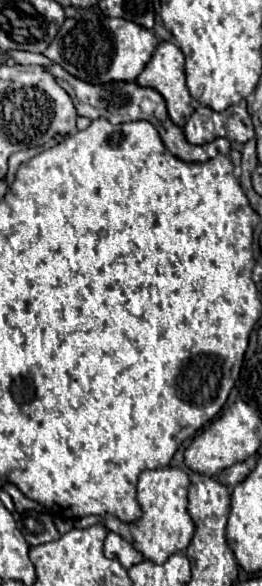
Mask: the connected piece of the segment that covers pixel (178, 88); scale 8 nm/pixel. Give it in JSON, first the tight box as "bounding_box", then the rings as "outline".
{"bounding_box":[136,42,196,126],"outline":[[[160,42],[142,70],[142,74],[136,78],[138,86],[154,88],[162,94],[166,100],[168,114],[176,126],[184,126],[190,114],[196,108],[196,102],[190,98],[184,78],[184,54],[178,46],[170,42]]]}

